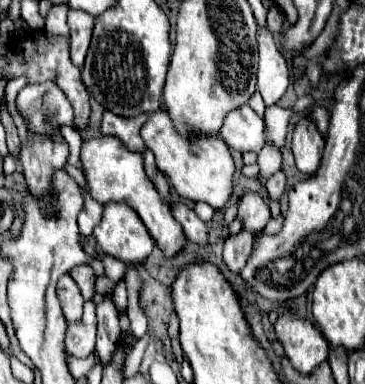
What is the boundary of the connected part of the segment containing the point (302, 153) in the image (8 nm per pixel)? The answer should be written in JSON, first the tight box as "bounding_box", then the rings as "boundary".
{"bounding_box":[292,117,324,177],"boundary":[[[302,117],[300,123],[294,127],[292,153],[302,173],[310,177],[316,175],[322,161],[322,153],[324,153],[324,135],[320,135],[316,125],[306,117]]]}

